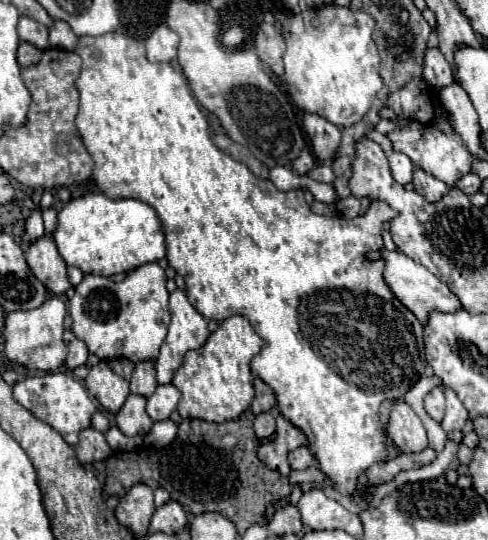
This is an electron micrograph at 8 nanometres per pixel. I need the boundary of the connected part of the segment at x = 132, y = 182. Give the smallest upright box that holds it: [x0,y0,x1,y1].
[74,33,426,501]

